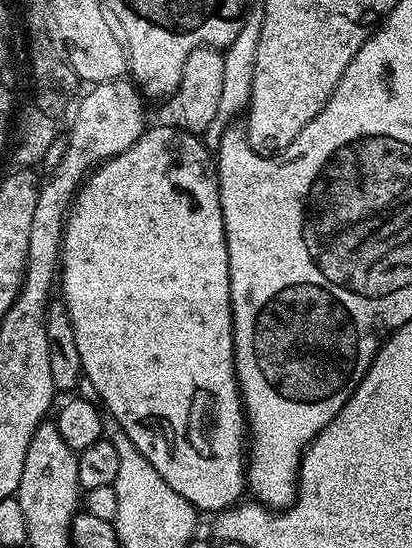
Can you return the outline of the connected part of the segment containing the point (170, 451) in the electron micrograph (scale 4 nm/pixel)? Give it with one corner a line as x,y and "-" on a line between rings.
159,124
148,127
141,134
141,138
137,138
137,142
133,142
133,146
129,146
129,150
125,150
121,154
112,156
109,160
104,160
98,168
94,169
88,175
85,183
75,194
75,203
71,205
71,210
67,214
67,222
63,225
63,255
61,257
61,286
63,282
63,295
61,301
66,306
69,318
72,319
73,333
77,340
77,349
81,358
81,366
83,367
82,375
87,376
93,384
93,389
99,395
98,403
105,409
106,415
116,420
118,431
124,432
129,438
129,442
133,442
133,446
137,446
137,450
141,450
141,454
145,454
145,458
149,458
149,466
153,466
153,470
157,470
157,474
161,474
161,478
165,478
165,482
169,482
169,486
173,486
173,490
177,490
177,494
181,494
181,498
185,498
185,502
189,502
200,513
214,514
224,512
230,508
232,504
240,503
242,492
245,492
245,437
248,435
247,421
243,410
243,397
239,395
239,381
235,378
235,335
233,334
233,314
231,313
231,291
229,290
229,254
227,253
227,243
225,242
225,226
223,225
223,215
221,214
221,198
219,197
219,173
217,171
216,161
213,159
212,153
208,151
204,141
200,139
194,132
188,132
182,126
170,128
167,124

